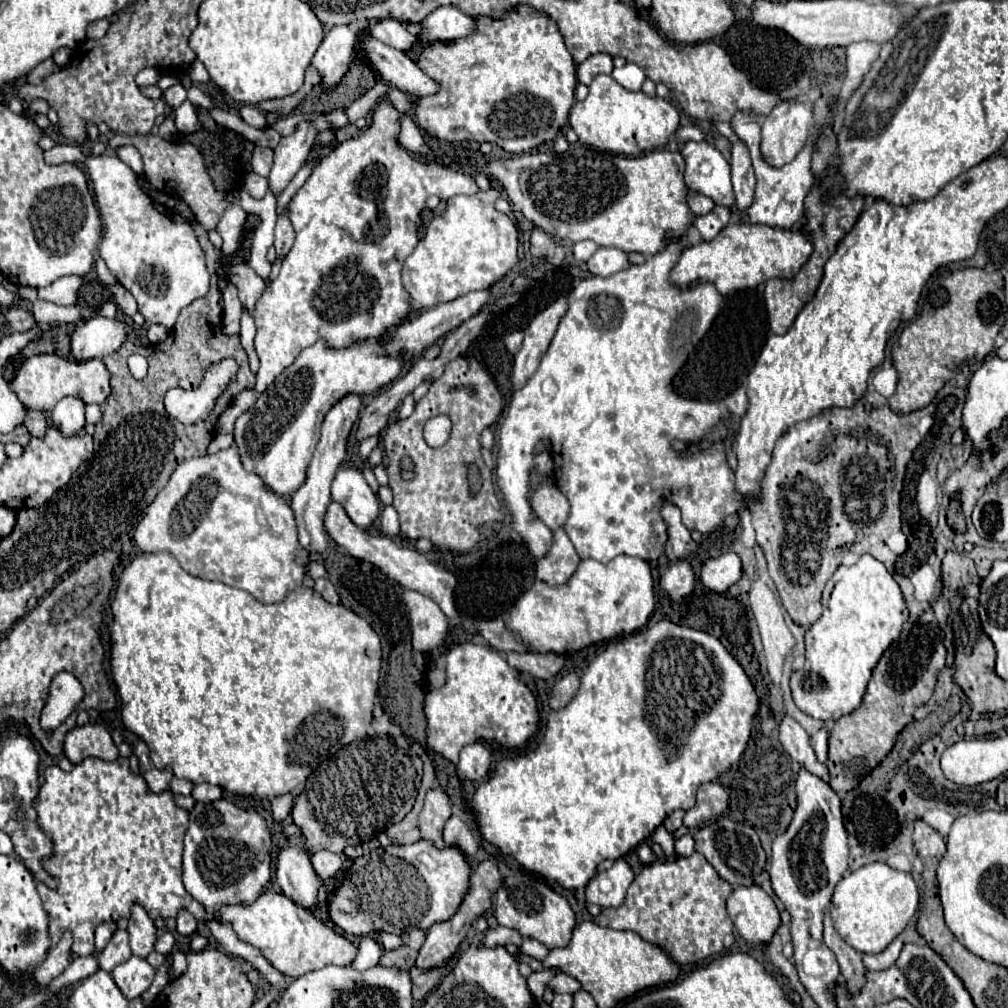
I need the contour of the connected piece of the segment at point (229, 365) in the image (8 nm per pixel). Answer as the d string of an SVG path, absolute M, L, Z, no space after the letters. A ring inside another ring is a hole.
M220 359L210 363L204 371L198 389L170 389L166 393L166 411L170 417L184 425L196 425L204 421L216 407L226 387L236 379L238 363L234 359Z

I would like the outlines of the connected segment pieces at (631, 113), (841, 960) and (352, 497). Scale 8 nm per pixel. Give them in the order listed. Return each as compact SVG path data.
M598 75L588 85L588 91L590 93L584 101L576 101L572 105L568 123L578 135L580 143L592 145L600 151L636 157L646 151L662 149L668 137L680 125L680 115L670 101L660 97L648 97L642 91L626 91L610 75Z
M826 911L824 915L824 943L832 953L836 955L836 961L840 965L840 973L844 977L844 985L848 987L850 995L858 995L862 985L866 983L866 967L862 963L862 953L852 949L842 941L842 937L836 933L832 919Z
M352 467L338 469L332 481L332 501L338 501L360 529L372 525L380 513L378 497L368 487L362 471Z

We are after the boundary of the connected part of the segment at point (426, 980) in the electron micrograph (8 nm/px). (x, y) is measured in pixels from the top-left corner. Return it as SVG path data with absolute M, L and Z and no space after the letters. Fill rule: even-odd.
M442 963L440 967L434 967L434 969L428 969L428 971L418 969L414 965L412 971L410 971L410 977L412 977L412 983L414 983L414 991L412 991L414 1001L422 1001L440 983L440 979L448 973L446 969L448 969L448 963Z

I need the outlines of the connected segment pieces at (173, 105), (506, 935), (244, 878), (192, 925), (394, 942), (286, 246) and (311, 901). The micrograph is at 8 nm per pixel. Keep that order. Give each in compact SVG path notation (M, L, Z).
M180 83L172 85L170 89L164 91L164 101L170 109L178 109L186 101L186 89Z
M488 927L486 935L484 935L484 947L504 947L504 945L520 945L522 943L522 935L514 929L506 929L506 927Z
M228 799L196 803L184 837L184 887L212 913L222 905L250 905L270 881L270 849L272 835L256 811L240 809Z
M180 911L176 919L176 929L180 935L192 935L196 931L196 919L188 911Z
M378 933L380 935L380 943L386 951L392 951L392 949L398 949L402 945L402 937L396 935L396 933Z
M286 211L278 215L278 221L276 221L276 229L274 229L274 233L276 233L274 247L276 247L278 255L284 257L284 255L290 251L290 247L292 247L292 243L294 243L294 235L296 235Z
M290 837L288 847L280 849L276 879L282 891L296 903L306 909L318 905L318 887L320 881L312 869L310 857L304 851L302 837Z

